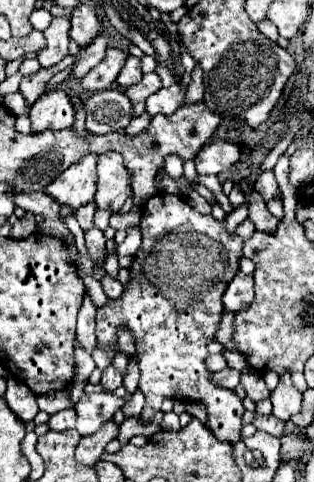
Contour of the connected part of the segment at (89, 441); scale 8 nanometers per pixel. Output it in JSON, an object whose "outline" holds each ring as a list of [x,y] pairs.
{"outline":[[[112,420],[106,422],[96,434],[92,436],[86,436],[80,440],[80,444],[76,446],[76,460],[84,466],[94,466],[100,462],[100,456],[104,454],[104,446],[114,440],[118,436],[118,430],[116,434],[112,434]]]}

